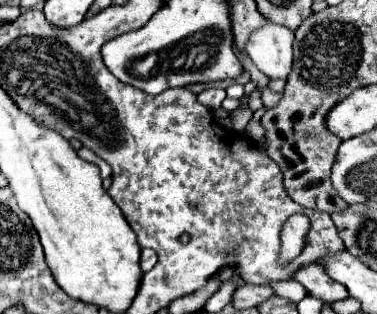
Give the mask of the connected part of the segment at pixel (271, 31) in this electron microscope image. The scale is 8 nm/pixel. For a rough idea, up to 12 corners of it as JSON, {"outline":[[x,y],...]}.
{"outline":[[266,21],[244,49],[264,75],[286,79],[294,33]]}

